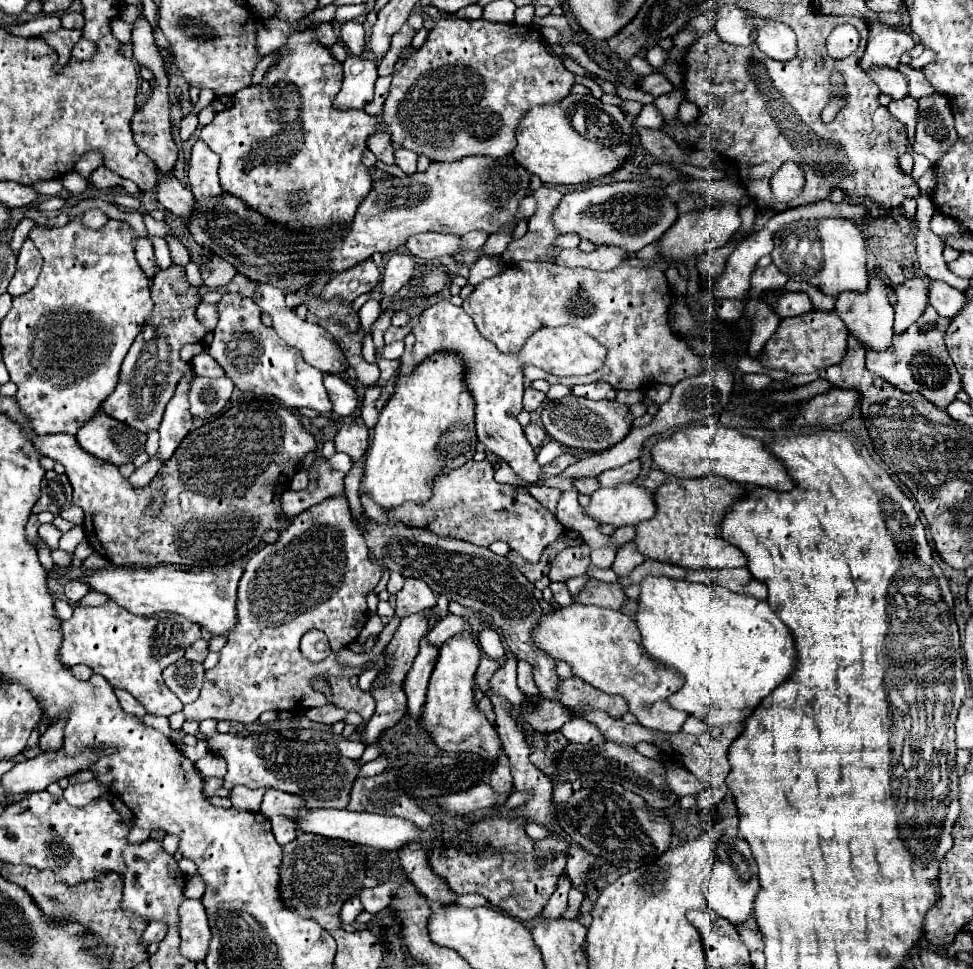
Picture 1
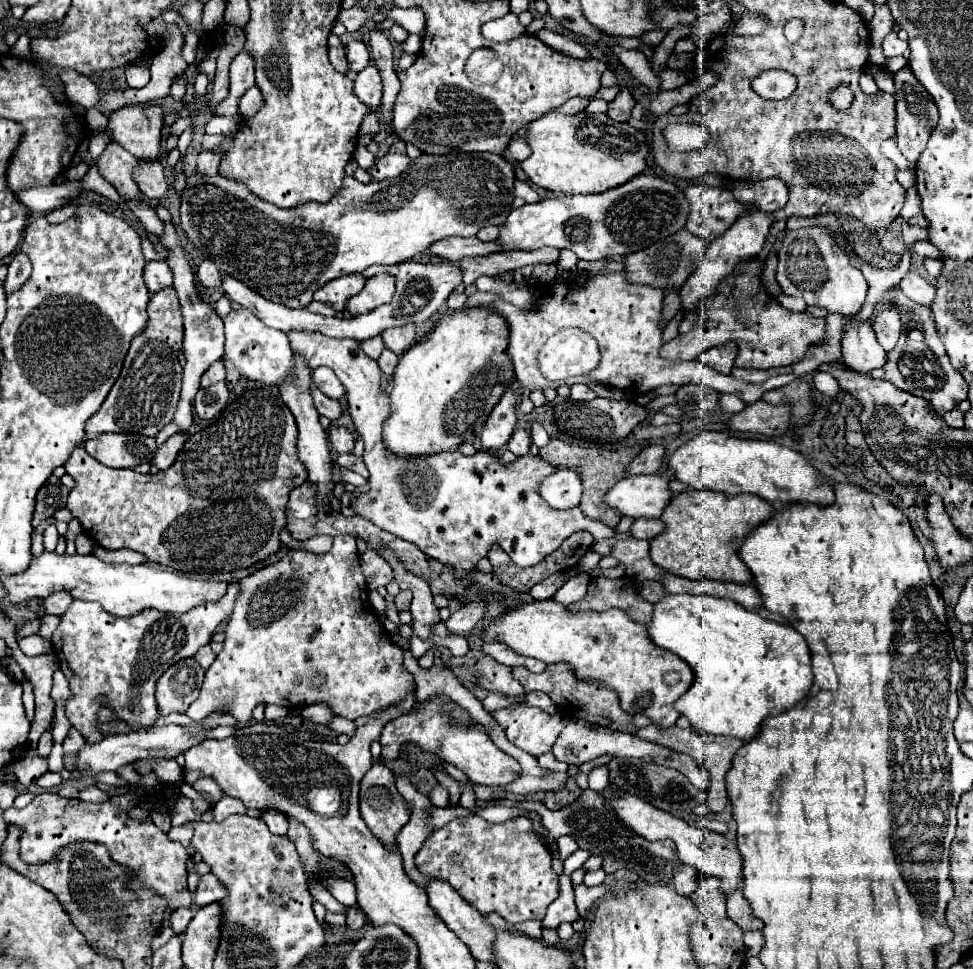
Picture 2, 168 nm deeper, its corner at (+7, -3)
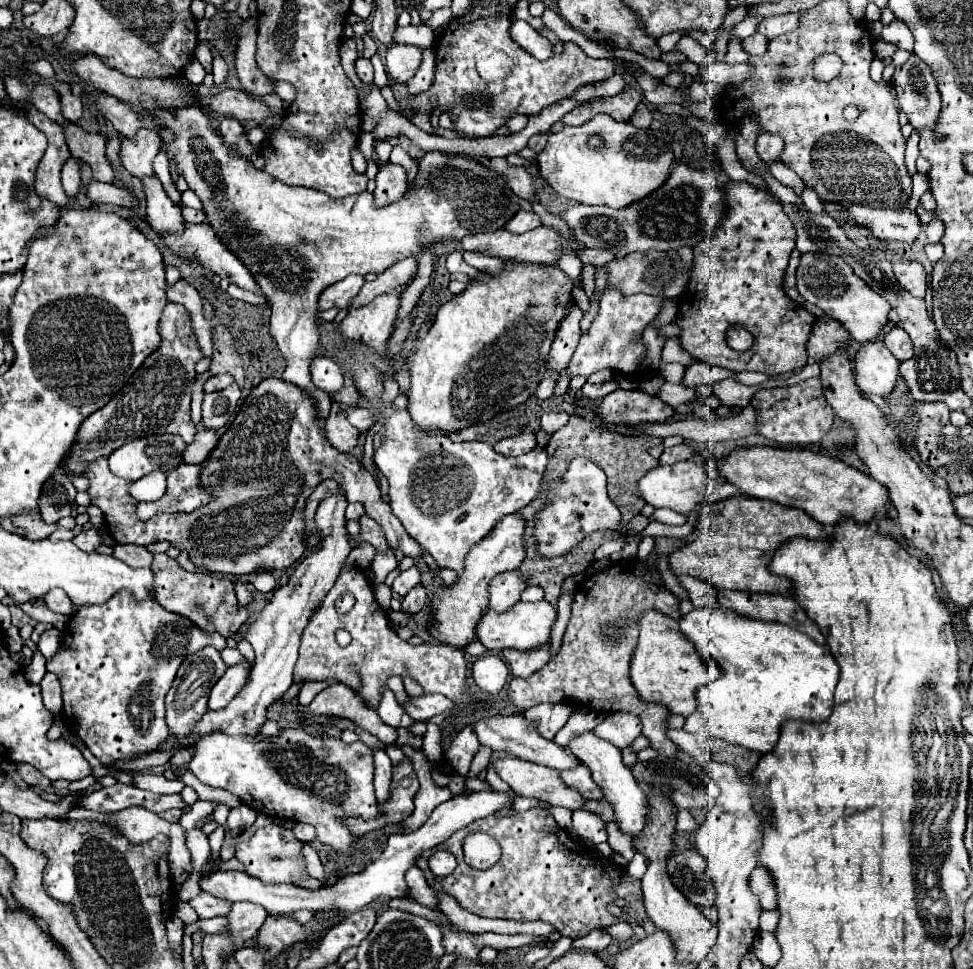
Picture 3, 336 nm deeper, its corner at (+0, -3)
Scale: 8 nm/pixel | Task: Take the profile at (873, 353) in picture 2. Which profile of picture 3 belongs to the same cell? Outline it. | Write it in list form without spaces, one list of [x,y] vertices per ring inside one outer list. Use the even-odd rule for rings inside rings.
[[[862,343],[856,353],[856,383],[864,393],[888,399],[900,379],[900,361],[884,343]]]

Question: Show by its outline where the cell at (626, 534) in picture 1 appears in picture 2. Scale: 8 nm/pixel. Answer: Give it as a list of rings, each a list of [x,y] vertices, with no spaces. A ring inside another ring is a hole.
[[[637,519],[633,521],[631,529],[627,531],[633,539],[651,539],[651,535],[657,535],[659,531],[663,531],[663,523],[659,523],[659,519]]]

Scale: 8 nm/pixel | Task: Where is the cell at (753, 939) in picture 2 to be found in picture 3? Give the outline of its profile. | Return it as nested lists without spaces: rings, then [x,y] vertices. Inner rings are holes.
[[[772,909],[772,911],[762,911],[760,915],[760,929],[762,931],[776,931],[776,925],[778,925],[778,909]]]

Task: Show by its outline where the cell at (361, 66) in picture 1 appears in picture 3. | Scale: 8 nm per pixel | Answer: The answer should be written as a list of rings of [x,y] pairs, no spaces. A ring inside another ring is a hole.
[[[392,45],[386,55],[388,75],[398,83],[408,83],[422,63],[422,51],[418,45]]]

